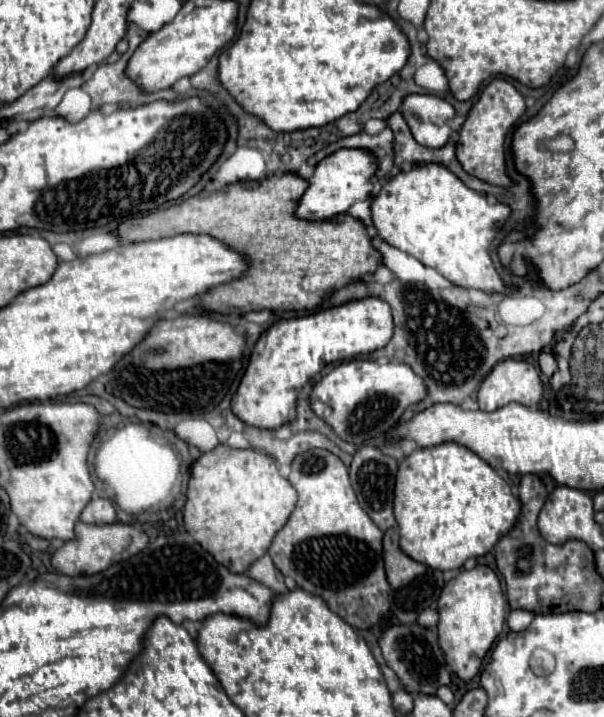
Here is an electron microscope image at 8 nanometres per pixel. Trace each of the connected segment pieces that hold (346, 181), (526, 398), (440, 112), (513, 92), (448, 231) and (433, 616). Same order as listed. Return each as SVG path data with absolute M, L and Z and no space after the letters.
M338 150L326 156L316 164L314 174L308 178L308 188L298 200L294 216L302 220L326 220L348 212L348 208L358 200L368 200L372 196L372 186L368 182L374 176L374 168L374 158L366 150Z
M502 360L484 378L478 390L480 410L492 412L510 402L536 408L542 400L544 386L538 370L524 360Z
M408 94L402 100L402 114L408 122L416 142L428 148L440 148L450 138L448 118L454 116L454 108L432 94Z
M502 78L492 80L480 92L480 98L470 108L468 118L462 124L458 132L458 142L456 142L456 158L468 174L488 184L510 186L510 178L506 176L506 164L504 164L504 138L508 130L516 124L516 120L524 114L524 110L526 110L526 104L522 94L510 82Z
M434 162L418 164L408 172L400 172L388 178L382 184L382 190L370 198L370 210L372 210L372 224L378 230L378 236L382 240L414 256L424 266L438 270L452 284L462 286L462 288L476 288L482 292L506 292L508 290L490 260L488 246L492 238L496 236L496 228L500 226L500 222L508 218L510 208L500 202L494 202L494 204L488 202L486 196L464 186L464 182L460 182L446 166L440 166Z
M428 608L428 610L422 610L420 612L420 616L418 616L418 622L422 624L422 626L436 626L438 624L438 612L434 610L434 608Z

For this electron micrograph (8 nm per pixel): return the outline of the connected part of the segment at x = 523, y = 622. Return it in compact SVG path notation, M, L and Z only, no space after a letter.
M512 610L508 616L508 626L512 632L522 632L526 630L534 620L534 614L528 610Z

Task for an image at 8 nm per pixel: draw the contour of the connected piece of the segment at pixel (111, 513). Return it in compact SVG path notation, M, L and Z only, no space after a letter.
M100 496L92 498L92 502L84 508L80 520L86 524L114 524L114 522L118 522L112 502L104 500Z

